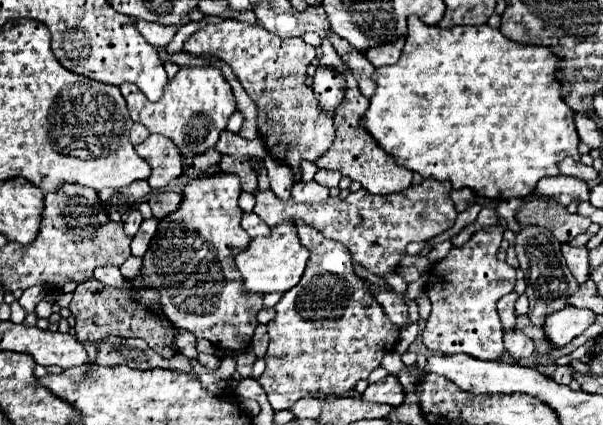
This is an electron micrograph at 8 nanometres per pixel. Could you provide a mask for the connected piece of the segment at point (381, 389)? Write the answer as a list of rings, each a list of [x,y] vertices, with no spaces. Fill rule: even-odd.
[[[387,376],[381,382],[369,384],[369,388],[361,396],[365,402],[381,402],[389,406],[399,406],[403,402],[403,388],[395,376]]]

